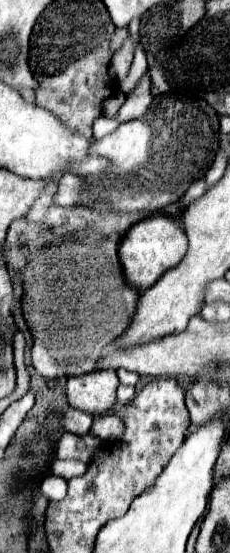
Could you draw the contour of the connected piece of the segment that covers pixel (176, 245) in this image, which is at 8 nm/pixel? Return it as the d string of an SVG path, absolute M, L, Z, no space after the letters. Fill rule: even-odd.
M153 215L135 223L119 243L119 259L127 283L139 287L139 291L149 289L165 271L173 269L187 253L187 235L181 231L173 219L167 215Z

